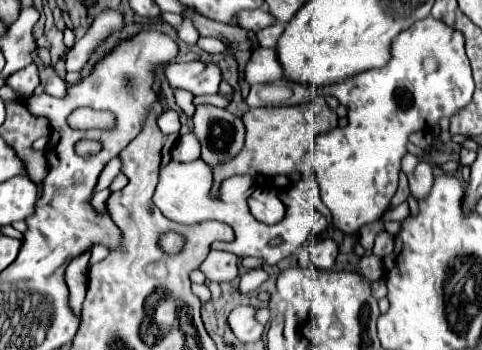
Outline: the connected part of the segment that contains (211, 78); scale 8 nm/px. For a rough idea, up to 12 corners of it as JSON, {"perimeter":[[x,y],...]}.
{"perimeter":[[169,63],[171,87],[183,83],[193,95],[215,95],[223,79],[219,65]]}

